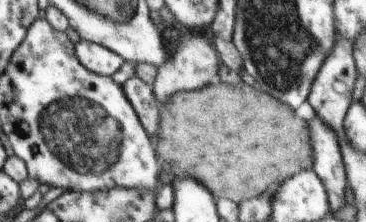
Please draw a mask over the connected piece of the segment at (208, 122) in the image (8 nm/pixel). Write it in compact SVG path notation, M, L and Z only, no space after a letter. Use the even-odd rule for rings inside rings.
M220 82L198 90L177 92L167 104L160 105L160 132L153 143L161 170L169 173L173 180L179 176L194 177L216 199L225 197L236 203L256 198L292 175L311 170L314 164L308 121L299 118L293 108L259 86L252 87L243 82Z

